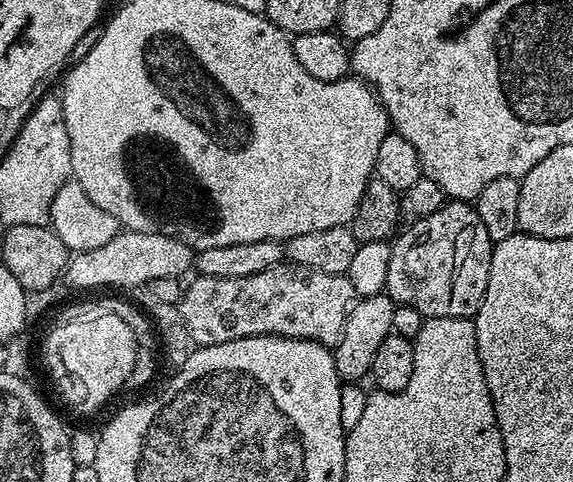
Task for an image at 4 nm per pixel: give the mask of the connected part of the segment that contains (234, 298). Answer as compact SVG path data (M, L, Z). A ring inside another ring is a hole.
M288 260L267 268L267 272L255 272L255 276L197 276L194 279L190 286L188 283L184 287L179 309L183 324L187 324L191 331L191 340L195 340L199 348L264 334L280 338L310 338L312 342L333 348L343 336L349 310L358 297L346 275L319 272Z

